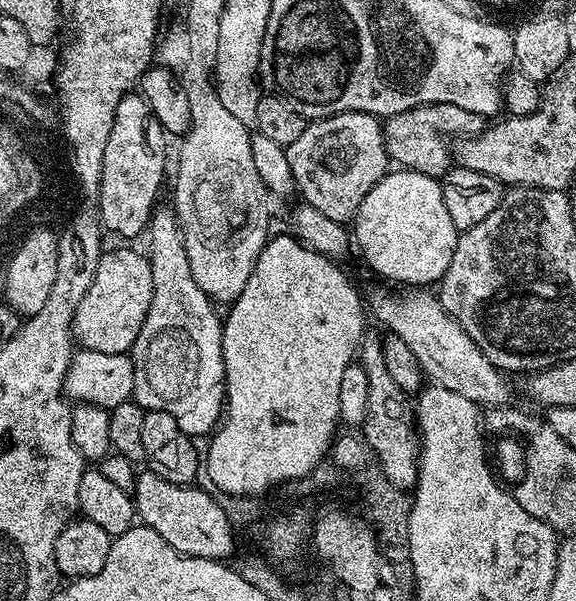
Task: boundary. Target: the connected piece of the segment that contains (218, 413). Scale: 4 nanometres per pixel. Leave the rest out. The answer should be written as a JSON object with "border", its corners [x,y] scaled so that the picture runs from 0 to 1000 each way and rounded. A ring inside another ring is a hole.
{"border":[[[297,343],[281,344],[269,353],[260,371],[260,391],[264,384],[260,514],[253,521],[253,534],[247,534],[247,547],[240,547],[240,561],[226,582],[233,614],[229,664],[241,677],[250,679],[252,686],[295,687],[295,694],[309,700],[316,720],[335,727],[354,722],[359,725],[384,702],[385,686],[392,677],[385,531],[380,522],[375,526],[377,512],[370,499],[347,479],[344,468],[337,468],[337,454],[330,454],[330,434],[323,428],[319,398],[313,391],[313,366],[307,364],[304,349]]]}

